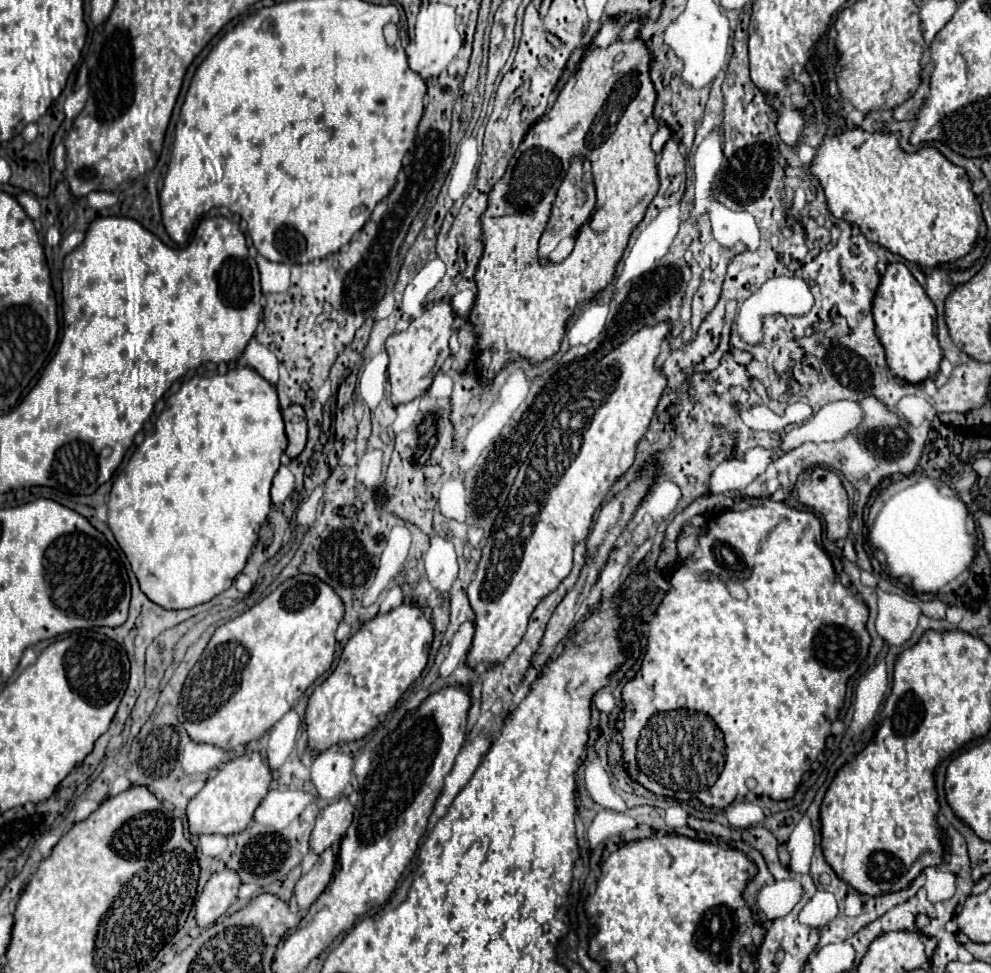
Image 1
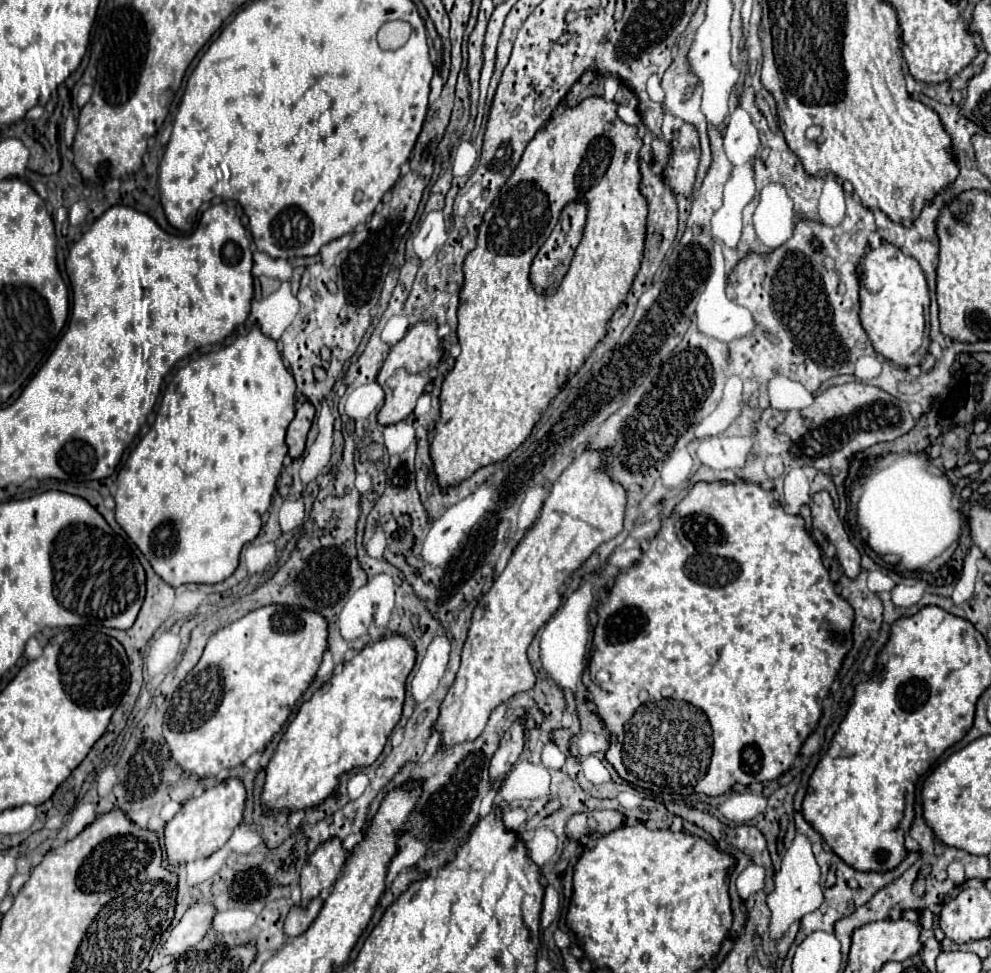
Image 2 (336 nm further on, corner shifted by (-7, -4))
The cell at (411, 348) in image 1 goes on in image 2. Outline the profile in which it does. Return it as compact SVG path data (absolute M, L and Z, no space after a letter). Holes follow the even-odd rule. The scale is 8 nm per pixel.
M433 322L413 324L407 330L405 338L399 340L395 346L391 346L389 356L377 376L377 382L385 390L385 404L377 414L379 424L383 426L395 424L397 420L405 420L413 412L417 398L425 392L425 386L431 380L429 370L439 364L441 356L443 356L443 346L441 346L441 338L437 336L437 326Z

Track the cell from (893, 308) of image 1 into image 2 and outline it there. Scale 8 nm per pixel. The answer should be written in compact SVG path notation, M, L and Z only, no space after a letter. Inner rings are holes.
M883 242L881 248L877 250L869 250L859 266L859 278L861 278L861 324L875 348L877 354L885 356L887 360L891 360L893 364L901 366L901 368L909 368L915 364L915 352L919 352L921 348L927 350L929 344L923 344L923 334L925 334L925 300L929 300L929 288L927 288L927 280L925 274L921 272L921 266L917 264L917 260L913 260L911 256L905 256L897 246Z

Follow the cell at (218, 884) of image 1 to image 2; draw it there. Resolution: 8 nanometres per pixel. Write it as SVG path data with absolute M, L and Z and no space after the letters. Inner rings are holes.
M199 900L197 904L193 904L185 912L181 922L171 930L171 936L169 936L167 944L163 946L163 952L165 954L183 954L183 952L191 950L193 946L197 946L203 940L203 936L207 934L207 930L211 928L215 912L217 910L211 902Z

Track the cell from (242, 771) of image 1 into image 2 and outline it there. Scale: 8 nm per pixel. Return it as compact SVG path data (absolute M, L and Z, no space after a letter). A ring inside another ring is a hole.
M229 778L213 788L207 788L201 796L189 798L165 826L165 848L169 862L177 864L207 858L223 848L243 818L245 800L247 790L241 778Z

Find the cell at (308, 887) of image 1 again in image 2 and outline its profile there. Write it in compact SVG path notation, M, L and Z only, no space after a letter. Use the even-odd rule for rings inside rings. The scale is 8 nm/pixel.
M313 898L309 902L309 906L293 906L287 920L285 920L285 934L289 938L303 934L309 928L309 924L315 920L315 916L319 914L321 906L323 906L321 898Z

